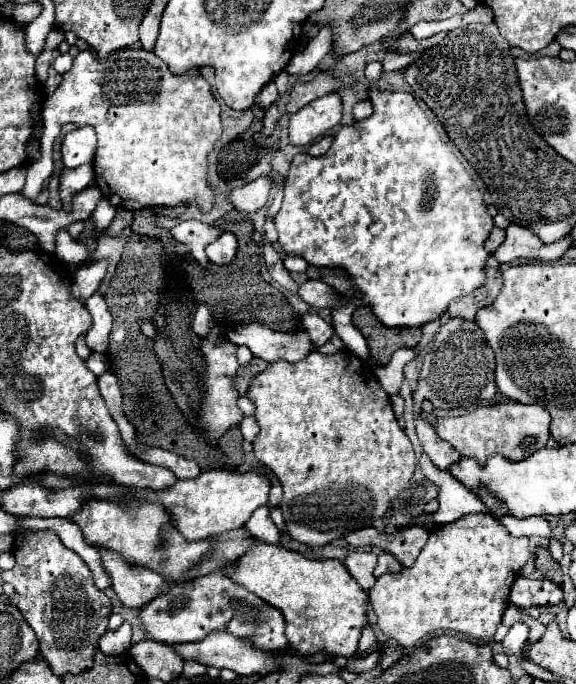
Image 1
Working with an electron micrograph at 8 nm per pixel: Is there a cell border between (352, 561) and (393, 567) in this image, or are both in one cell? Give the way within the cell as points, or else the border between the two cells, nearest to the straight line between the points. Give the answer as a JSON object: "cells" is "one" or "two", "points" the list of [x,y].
{"cells":"two","points":[[377,578],[373,576],[373,572],[375,569],[375,564],[377,562],[378,553]]}

